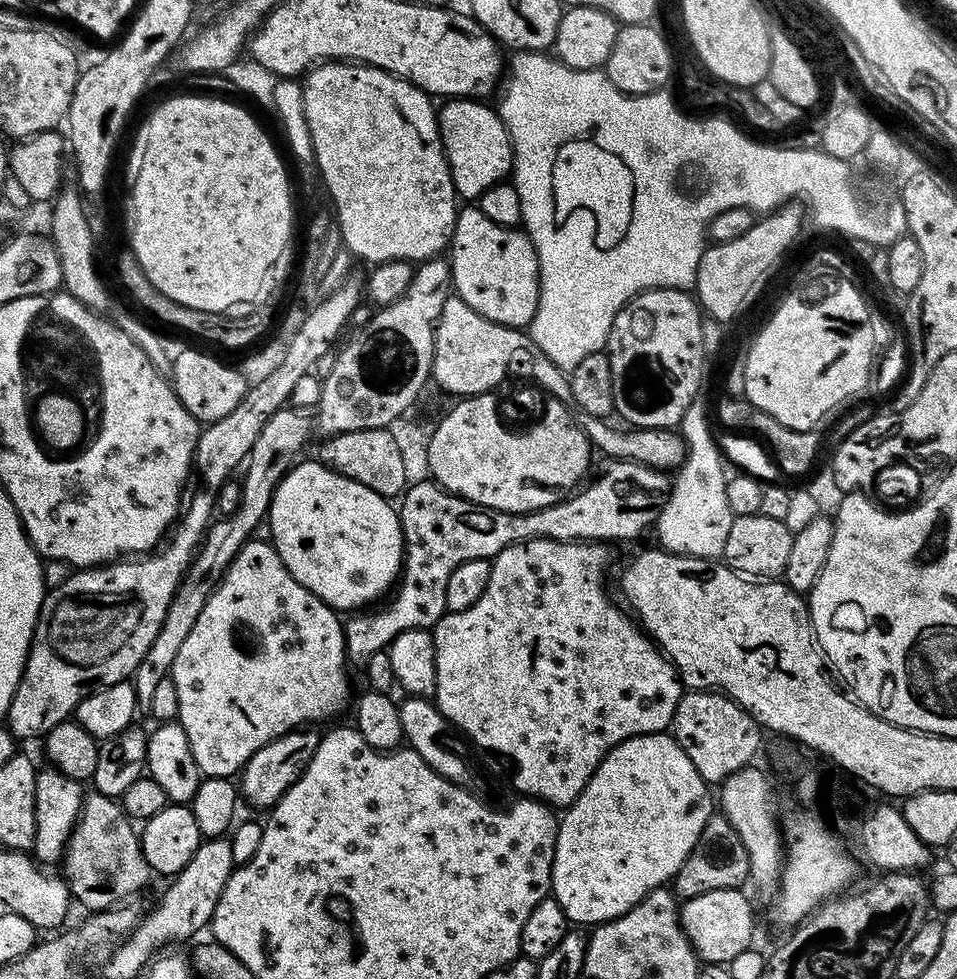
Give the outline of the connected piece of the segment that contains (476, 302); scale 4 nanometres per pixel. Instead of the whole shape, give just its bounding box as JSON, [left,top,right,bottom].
[450,207,540,329]

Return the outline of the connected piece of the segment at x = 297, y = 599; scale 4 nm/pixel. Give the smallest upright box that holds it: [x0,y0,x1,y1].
[170,538,350,778]

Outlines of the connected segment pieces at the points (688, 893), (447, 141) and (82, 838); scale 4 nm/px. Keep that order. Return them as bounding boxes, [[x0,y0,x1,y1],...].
[[674,814,750,900],[439,98,513,201],[63,792,152,913]]

